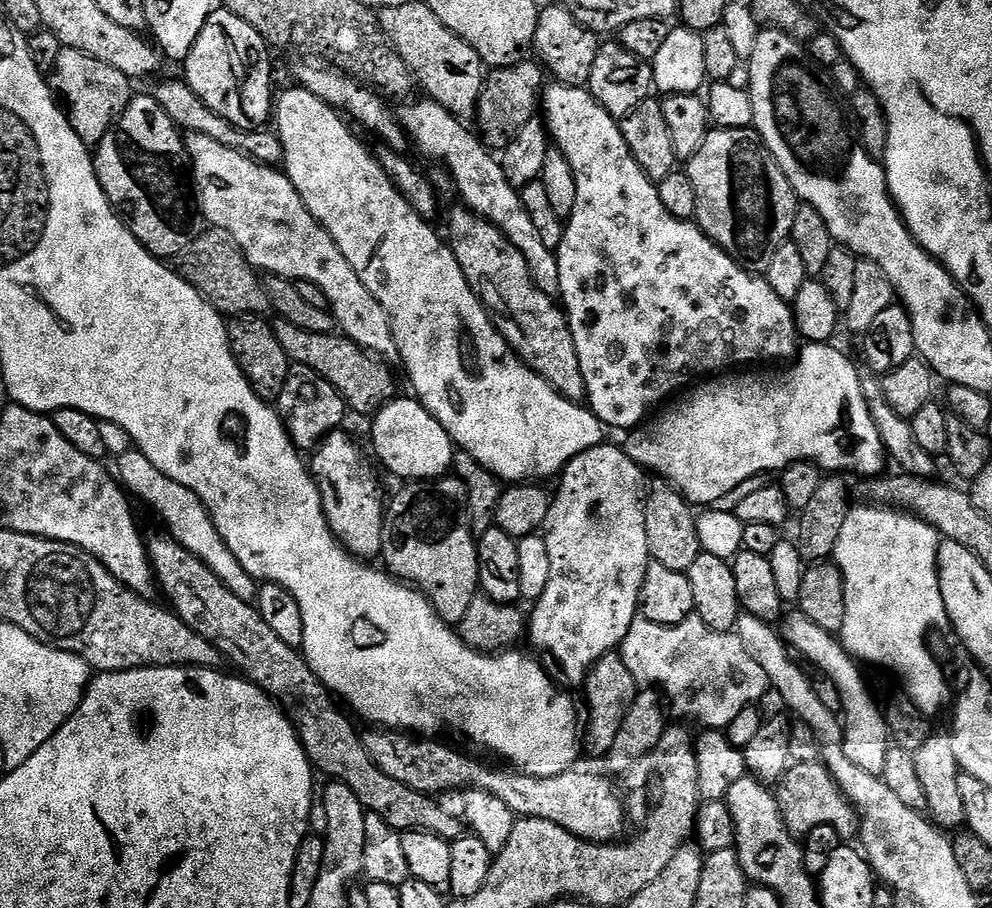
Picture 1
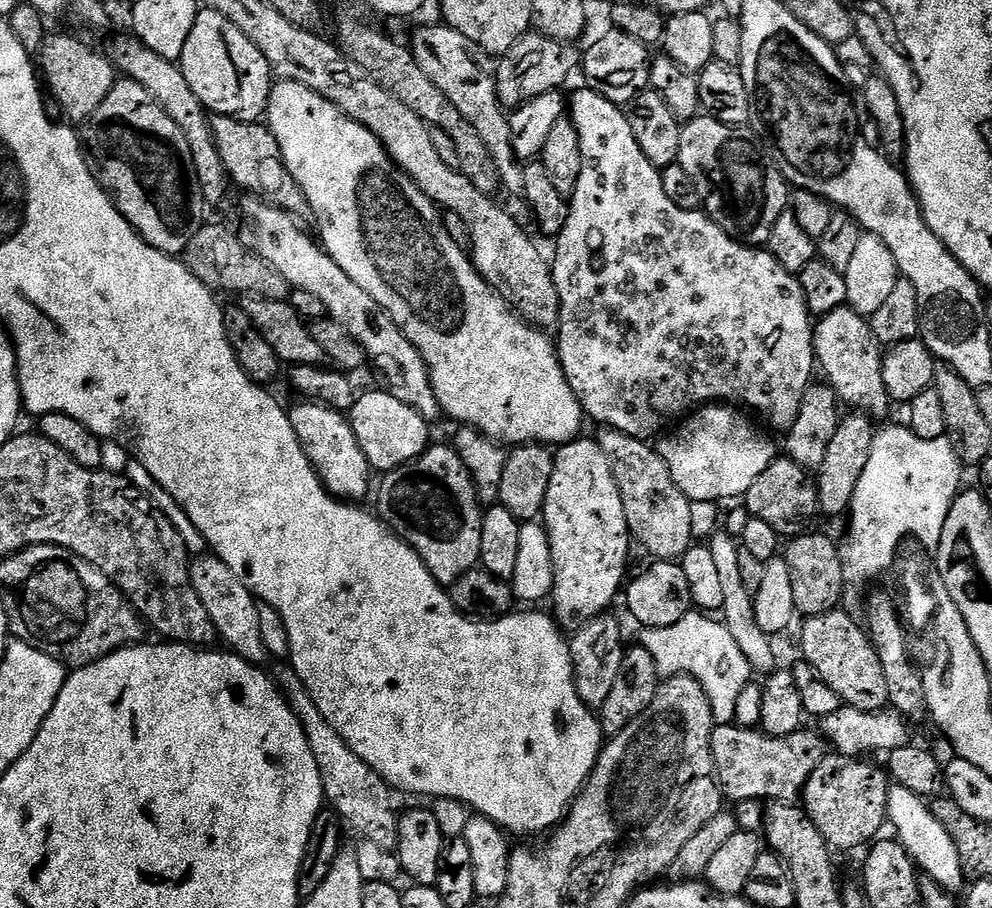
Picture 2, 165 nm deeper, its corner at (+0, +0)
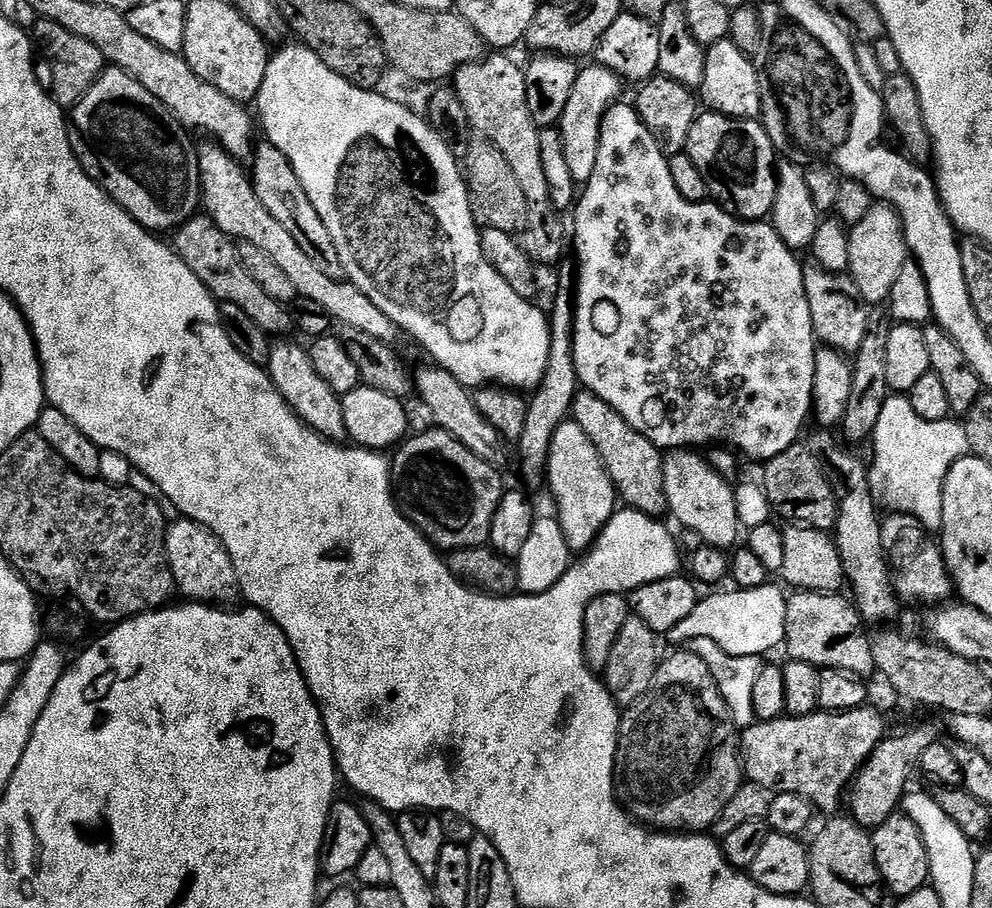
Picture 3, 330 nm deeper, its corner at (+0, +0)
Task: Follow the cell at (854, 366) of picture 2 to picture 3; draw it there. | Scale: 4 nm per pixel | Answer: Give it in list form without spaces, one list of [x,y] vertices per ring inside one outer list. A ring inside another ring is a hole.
[[[808,266],[804,268],[804,285],[817,341],[839,352],[855,354],[862,346],[862,338],[866,338],[868,333],[870,306],[859,296],[860,291],[851,275]]]

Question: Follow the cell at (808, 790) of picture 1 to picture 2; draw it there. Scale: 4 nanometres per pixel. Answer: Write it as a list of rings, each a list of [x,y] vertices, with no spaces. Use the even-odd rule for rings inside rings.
[[[828,754],[825,755],[822,762],[818,762],[818,770],[814,770],[810,782],[806,782],[802,807],[814,822],[814,826],[818,826],[818,830],[828,844],[829,849],[860,847],[863,849],[865,846],[871,845],[883,833],[880,831],[883,830],[884,824],[886,828],[890,777],[881,765],[879,768],[878,765],[871,764],[872,762],[868,758]]]

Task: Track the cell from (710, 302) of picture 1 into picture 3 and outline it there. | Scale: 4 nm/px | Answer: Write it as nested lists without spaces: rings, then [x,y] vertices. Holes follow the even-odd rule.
[[[617,102],[613,104],[602,118],[602,130],[600,131],[600,141],[598,142],[598,162],[594,162],[594,174],[590,174],[588,183],[583,185],[582,191],[579,193],[574,205],[574,213],[576,212],[576,264],[580,267],[580,276],[578,272],[578,279],[574,284],[572,357],[576,363],[576,373],[581,385],[587,391],[598,394],[598,398],[602,398],[602,402],[614,406],[614,410],[618,410],[618,414],[622,414],[622,418],[626,418],[626,422],[630,422],[630,426],[634,426],[634,430],[638,430],[638,434],[650,438],[650,442],[654,442],[656,447],[661,450],[688,450],[693,446],[700,446],[696,444],[716,444],[712,446],[727,446],[729,449],[739,453],[741,457],[749,456],[752,460],[760,460],[759,462],[767,462],[778,458],[778,454],[782,454],[787,448],[791,448],[793,444],[801,439],[800,431],[803,430],[804,423],[810,420],[812,416],[812,395],[814,394],[814,374],[816,373],[814,370],[814,358],[816,357],[818,341],[815,332],[812,330],[810,302],[806,298],[806,286],[804,285],[804,268],[802,264],[796,261],[799,260],[797,253],[784,245],[782,238],[778,238],[778,234],[772,228],[771,223],[738,220],[735,216],[731,216],[729,212],[725,212],[715,202],[702,204],[686,202],[686,198],[682,198],[682,194],[678,194],[678,189],[670,179],[668,157],[664,155],[664,151],[660,149],[658,142],[654,142],[650,130],[646,130],[646,126],[642,122],[642,118],[636,113],[635,107],[631,103],[624,103]]]

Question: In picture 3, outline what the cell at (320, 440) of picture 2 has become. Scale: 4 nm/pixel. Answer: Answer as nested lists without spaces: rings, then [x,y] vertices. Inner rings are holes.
[[[288,342],[273,343],[272,353],[266,365],[268,377],[274,382],[278,394],[282,394],[290,410],[307,428],[333,442],[347,441],[348,431],[346,414],[342,414],[342,397],[334,394],[334,390],[330,390],[326,382],[322,382],[318,370],[314,370],[314,362],[310,362],[310,354],[303,343],[284,343]]]

